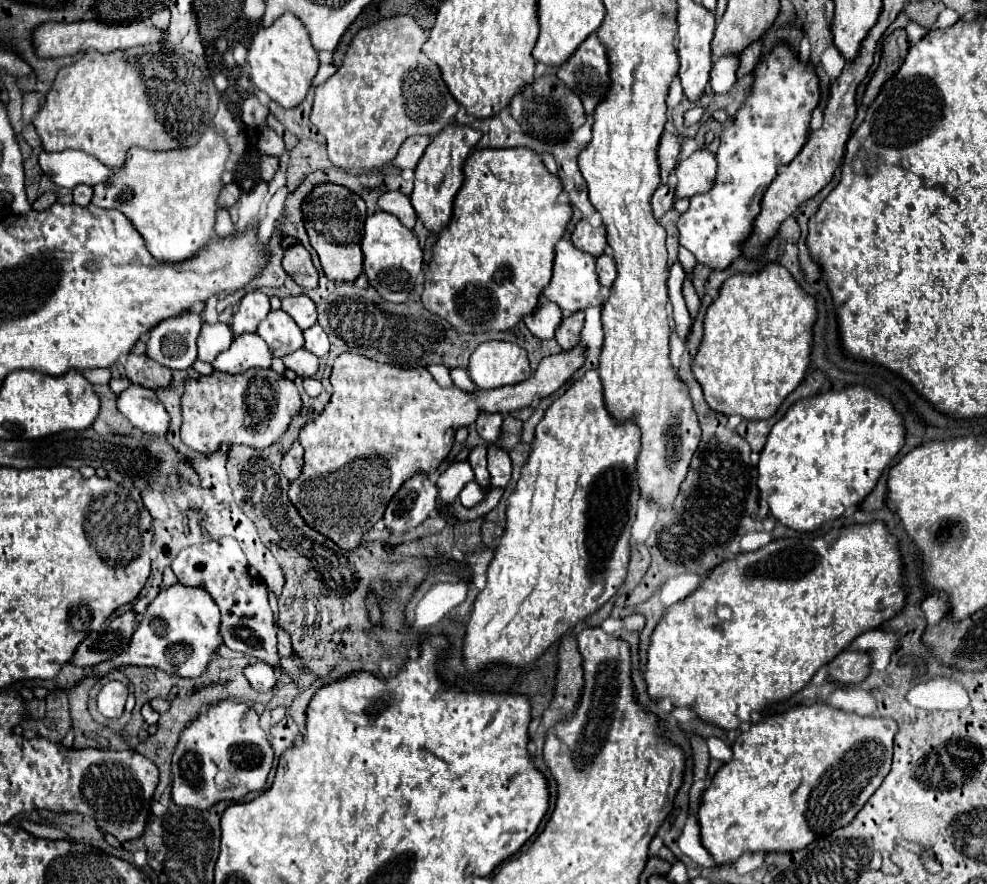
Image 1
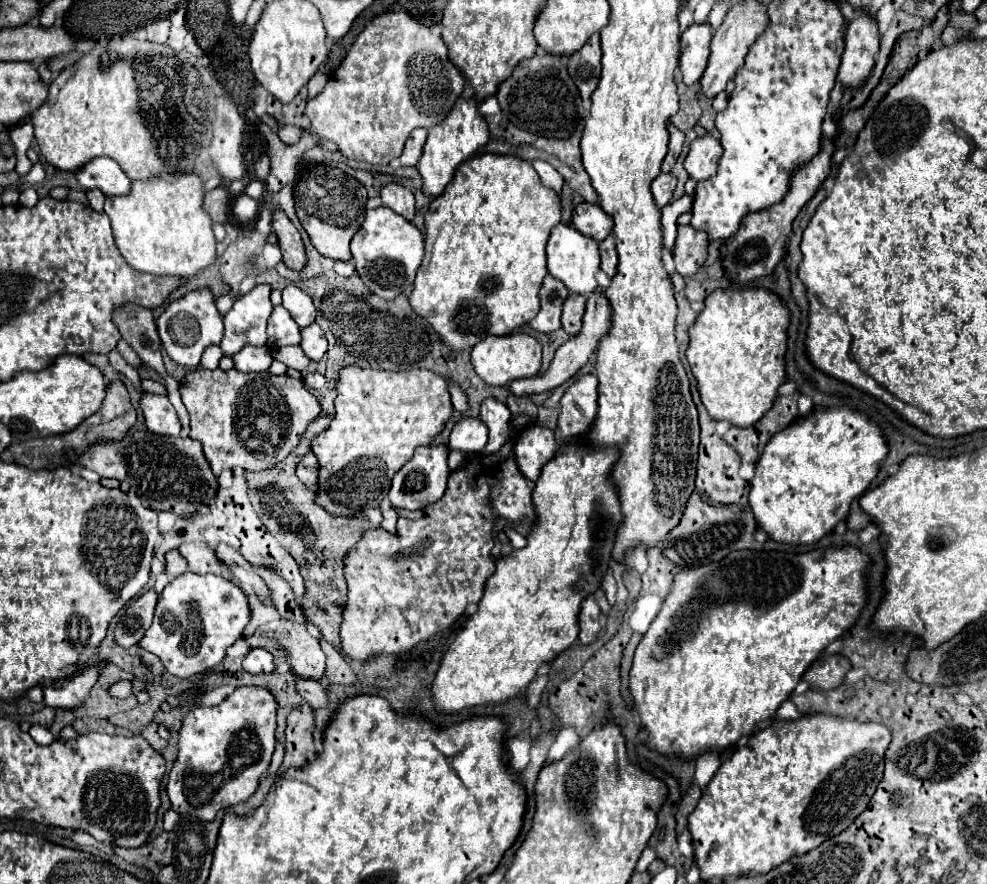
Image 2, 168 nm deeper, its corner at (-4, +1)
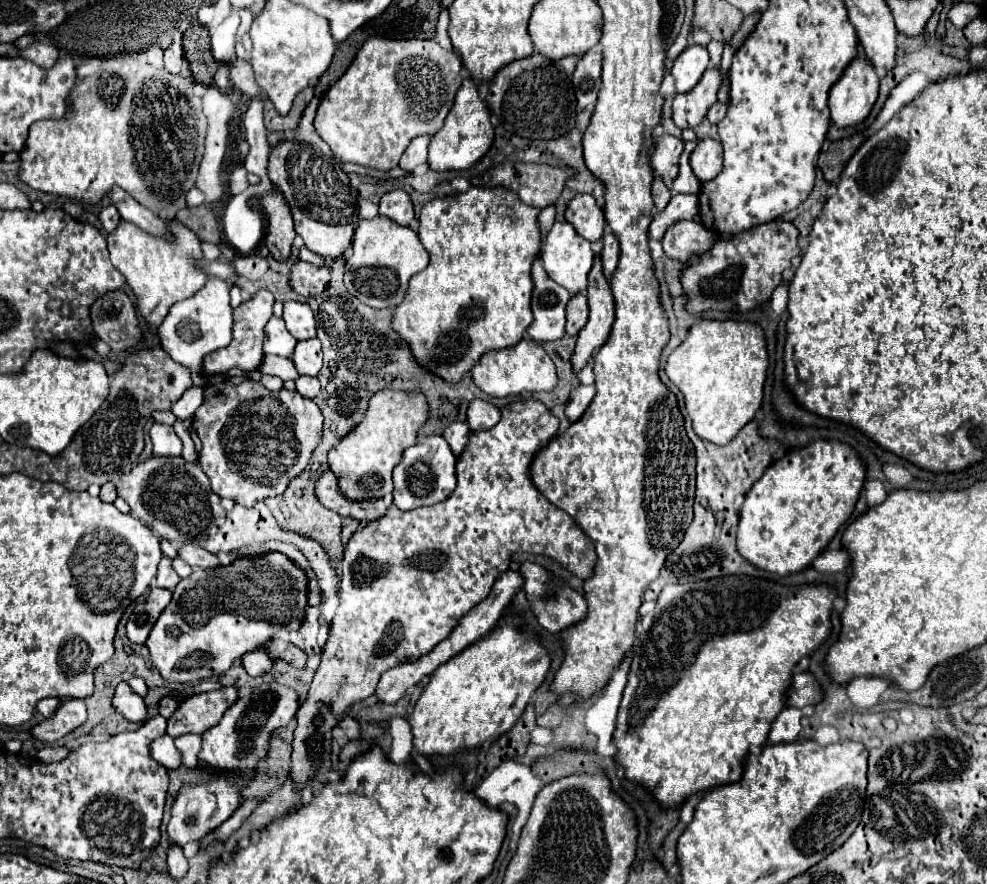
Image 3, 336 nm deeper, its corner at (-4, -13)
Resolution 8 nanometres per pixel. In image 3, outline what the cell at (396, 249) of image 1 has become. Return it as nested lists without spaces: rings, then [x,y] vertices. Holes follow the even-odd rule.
[[[375,216],[357,224],[353,234],[353,254],[347,258],[343,280],[349,294],[359,298],[363,304],[371,308],[393,308],[403,300],[409,278],[425,270],[427,264],[429,254],[417,232],[409,226],[397,226],[397,222],[391,222],[389,218]]]

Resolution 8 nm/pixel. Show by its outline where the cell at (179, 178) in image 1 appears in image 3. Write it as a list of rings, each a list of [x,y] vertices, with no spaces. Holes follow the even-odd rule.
[[[121,220],[117,230],[107,236],[111,264],[125,276],[135,294],[137,310],[153,332],[157,332],[159,324],[175,302],[193,296],[207,282],[207,274],[195,268],[195,258],[203,258],[201,240],[189,228],[183,228],[177,222],[169,222],[169,226],[175,236],[173,242],[167,238],[155,238],[125,220]]]

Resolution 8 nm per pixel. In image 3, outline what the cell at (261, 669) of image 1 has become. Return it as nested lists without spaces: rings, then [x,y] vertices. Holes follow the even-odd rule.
[[[255,650],[255,652],[247,652],[243,656],[243,666],[251,676],[263,676],[265,672],[271,670],[273,660],[263,650]]]

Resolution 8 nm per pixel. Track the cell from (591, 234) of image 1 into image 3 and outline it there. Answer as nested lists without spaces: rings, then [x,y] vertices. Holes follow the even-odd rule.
[[[579,194],[567,204],[565,220],[571,222],[575,230],[589,242],[597,242],[603,236],[603,208],[599,208],[595,198],[589,194]]]

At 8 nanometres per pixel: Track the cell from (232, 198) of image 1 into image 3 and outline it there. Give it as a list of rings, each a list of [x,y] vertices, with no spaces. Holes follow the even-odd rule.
[[[185,206],[183,210],[179,210],[175,214],[173,220],[179,220],[183,226],[193,230],[197,234],[197,238],[203,242],[213,242],[213,244],[221,242],[217,218],[211,212],[211,208],[207,208],[207,206],[197,206],[197,208]]]

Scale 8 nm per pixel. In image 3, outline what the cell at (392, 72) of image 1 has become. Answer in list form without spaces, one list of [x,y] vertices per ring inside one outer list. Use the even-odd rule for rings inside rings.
[[[375,36],[361,46],[347,72],[321,98],[315,128],[341,162],[391,170],[415,136],[433,136],[443,126],[461,82],[463,66],[459,58],[443,50],[435,40],[391,40]]]

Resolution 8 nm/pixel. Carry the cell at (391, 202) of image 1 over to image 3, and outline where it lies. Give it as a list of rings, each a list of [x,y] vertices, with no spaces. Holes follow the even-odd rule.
[[[391,190],[383,194],[379,202],[379,214],[391,218],[401,226],[409,226],[409,222],[415,218],[411,198],[405,190]]]

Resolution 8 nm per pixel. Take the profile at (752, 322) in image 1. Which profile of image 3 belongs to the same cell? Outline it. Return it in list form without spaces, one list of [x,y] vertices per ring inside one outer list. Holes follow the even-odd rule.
[[[699,320],[697,324],[691,326],[687,338],[669,354],[665,374],[681,390],[687,414],[693,420],[695,434],[711,444],[723,446],[731,442],[737,436],[737,432],[761,408],[763,382],[767,374],[767,348],[765,348],[763,330],[751,322]]]

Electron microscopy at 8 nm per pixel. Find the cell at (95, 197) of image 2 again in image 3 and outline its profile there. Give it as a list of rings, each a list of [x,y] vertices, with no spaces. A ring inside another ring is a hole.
[[[107,206],[107,208],[101,210],[99,220],[101,220],[101,224],[103,224],[103,228],[105,228],[107,232],[113,232],[113,230],[117,228],[117,224],[121,222],[121,216],[119,216],[119,212],[117,212],[115,206]]]

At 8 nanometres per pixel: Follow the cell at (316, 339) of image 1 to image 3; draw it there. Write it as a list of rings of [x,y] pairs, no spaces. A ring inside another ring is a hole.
[[[317,338],[297,342],[297,346],[293,350],[293,364],[299,374],[317,376],[317,372],[321,370],[321,364],[323,364],[321,342]]]

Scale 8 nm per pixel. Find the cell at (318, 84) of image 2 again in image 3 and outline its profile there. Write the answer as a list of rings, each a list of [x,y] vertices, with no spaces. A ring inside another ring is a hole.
[[[311,104],[295,130],[295,140],[283,140],[271,148],[267,176],[285,194],[295,220],[295,232],[303,238],[305,246],[311,252],[331,260],[339,258],[351,244],[355,226],[359,222],[357,190],[351,188],[347,174],[341,170],[329,146],[319,138],[313,126],[313,118],[315,106]]]

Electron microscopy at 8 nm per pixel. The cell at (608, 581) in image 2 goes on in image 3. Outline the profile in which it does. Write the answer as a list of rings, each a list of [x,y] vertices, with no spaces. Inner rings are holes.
[[[525,398],[507,404],[501,410],[501,420],[497,426],[491,430],[469,432],[469,442],[457,458],[457,488],[447,500],[407,512],[391,504],[383,518],[367,522],[365,528],[359,528],[349,538],[341,566],[341,606],[333,616],[329,638],[321,650],[321,664],[313,676],[311,690],[297,712],[291,754],[291,780],[297,790],[305,788],[309,780],[317,780],[321,786],[327,782],[327,774],[331,772],[331,730],[337,726],[345,710],[369,698],[385,670],[413,662],[419,656],[429,654],[441,640],[449,638],[459,620],[473,606],[487,598],[497,574],[509,568],[509,558],[513,552],[551,556],[581,580],[587,580],[593,574],[595,546],[591,538],[587,538],[587,534],[567,512],[543,498],[529,476],[529,466],[537,450],[545,448],[551,438],[555,438],[557,430],[559,418],[555,418],[539,400]]]

